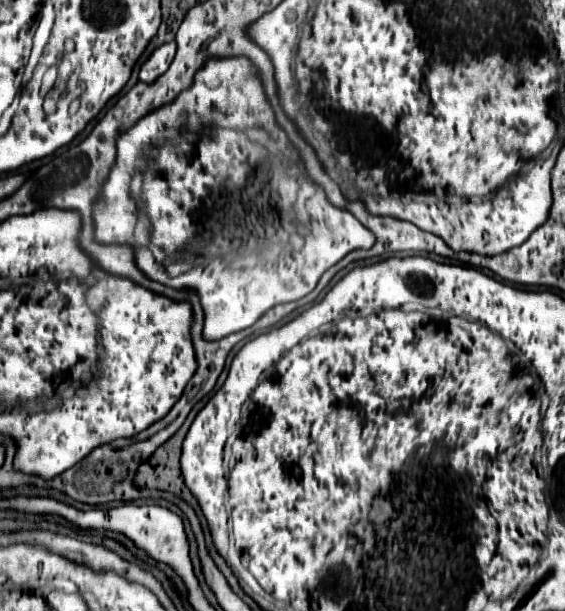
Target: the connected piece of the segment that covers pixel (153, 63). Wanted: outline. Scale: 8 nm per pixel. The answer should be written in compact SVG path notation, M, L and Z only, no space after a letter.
M175 41L157 47L157 49L153 51L153 55L143 63L143 67L141 67L141 71L139 71L139 79L151 85L153 79L161 77L161 73L165 73L165 69L169 69L169 65L171 65L176 51L177 45Z

